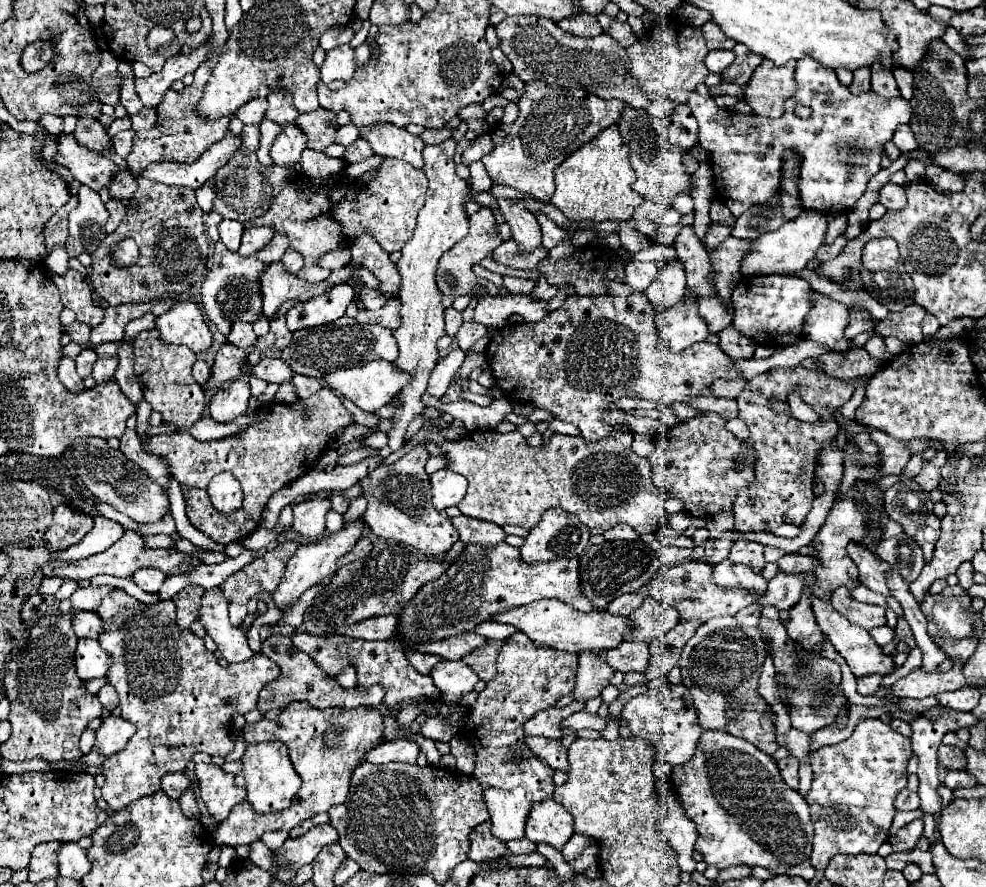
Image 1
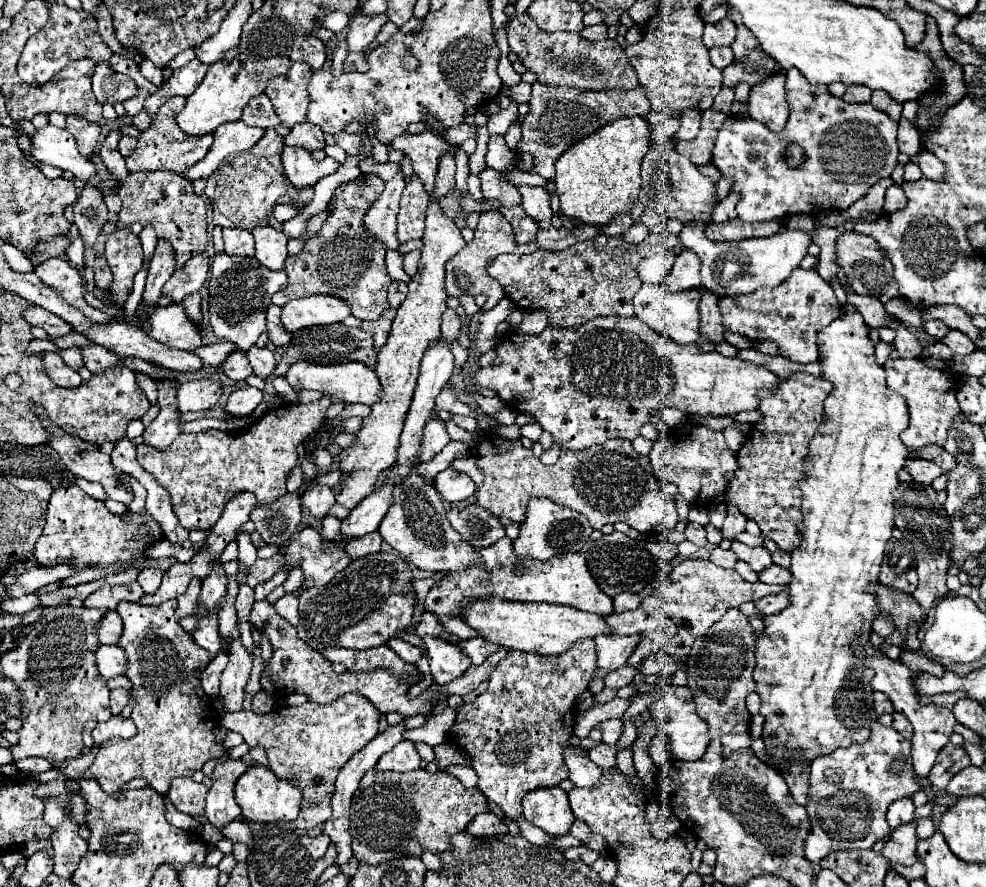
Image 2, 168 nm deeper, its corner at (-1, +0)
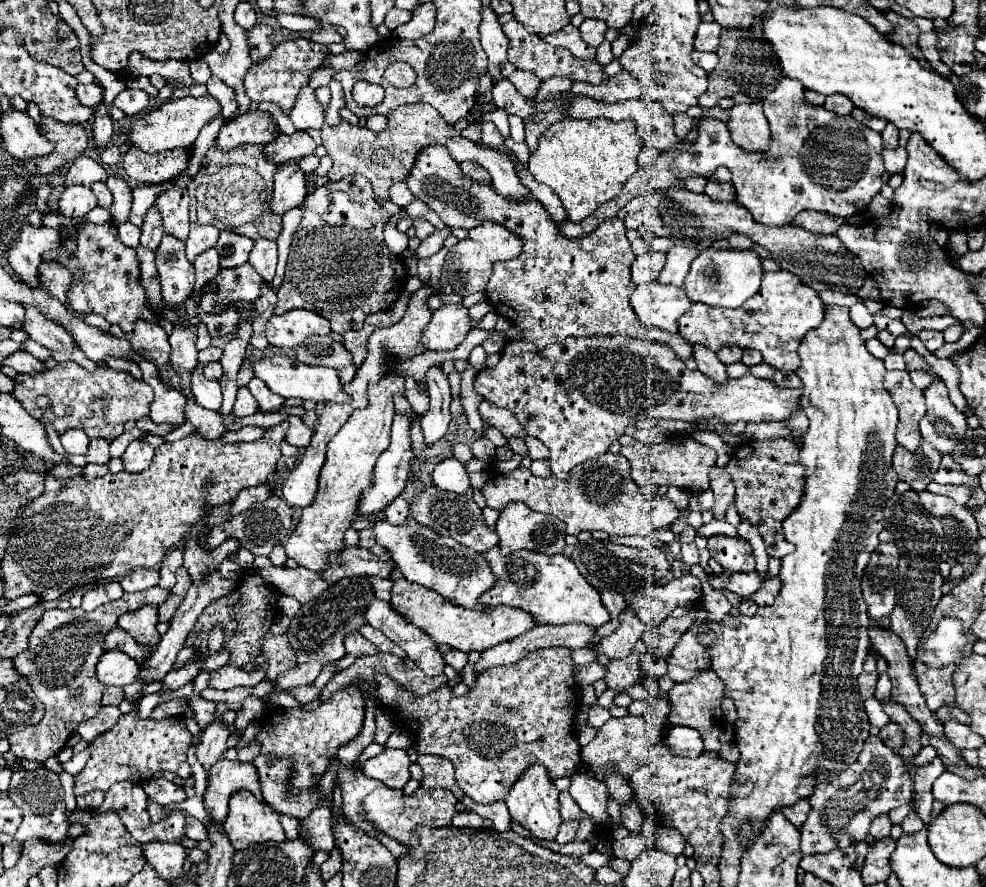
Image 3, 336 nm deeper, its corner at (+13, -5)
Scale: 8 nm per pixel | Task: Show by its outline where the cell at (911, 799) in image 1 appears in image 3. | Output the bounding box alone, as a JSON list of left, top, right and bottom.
[871,814,891,840]

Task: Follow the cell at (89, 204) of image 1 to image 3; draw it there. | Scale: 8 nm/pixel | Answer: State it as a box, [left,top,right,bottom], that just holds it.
[59,186,97,218]

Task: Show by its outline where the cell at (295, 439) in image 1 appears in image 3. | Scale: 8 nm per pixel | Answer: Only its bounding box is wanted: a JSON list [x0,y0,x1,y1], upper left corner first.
[1,422,289,600]

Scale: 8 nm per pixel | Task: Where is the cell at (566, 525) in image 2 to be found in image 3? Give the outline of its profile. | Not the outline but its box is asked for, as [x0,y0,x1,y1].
[495,502,567,556]

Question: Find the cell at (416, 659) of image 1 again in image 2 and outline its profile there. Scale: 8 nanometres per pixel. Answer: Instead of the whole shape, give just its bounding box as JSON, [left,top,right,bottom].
[387,637,421,665]

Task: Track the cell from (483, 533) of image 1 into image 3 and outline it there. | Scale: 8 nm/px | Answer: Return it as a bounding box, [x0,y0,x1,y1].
[411,486,497,552]

